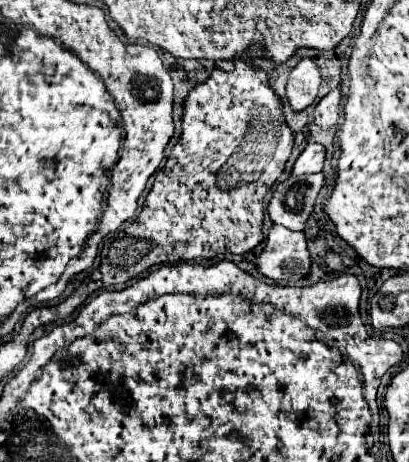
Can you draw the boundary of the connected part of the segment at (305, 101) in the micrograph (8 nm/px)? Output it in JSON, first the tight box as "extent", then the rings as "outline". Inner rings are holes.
{"extent":[286,58,320,110],"outline":[[[302,58],[290,72],[286,84],[286,96],[294,110],[304,110],[316,102],[316,92],[320,86],[320,68],[314,58]]]}

